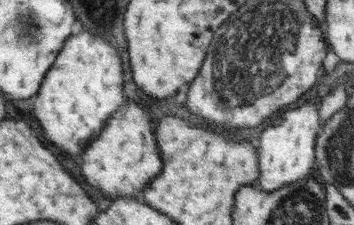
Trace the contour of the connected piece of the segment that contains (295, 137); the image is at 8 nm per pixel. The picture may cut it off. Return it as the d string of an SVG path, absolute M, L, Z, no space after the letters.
M320 100L307 101L304 105L301 105L295 109L285 111L279 119L281 123L277 125L269 125L259 141L258 151L260 154L259 166L261 183L259 187L263 191L279 190L287 184L293 182L299 182L301 177L309 175L313 165L315 165L315 135L317 135L317 129L319 129L320 115L317 107L317 103L323 104Z

